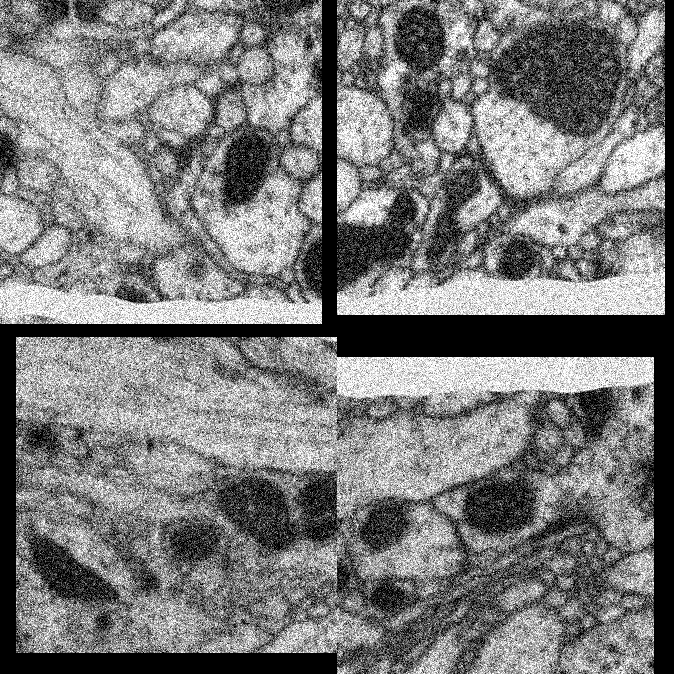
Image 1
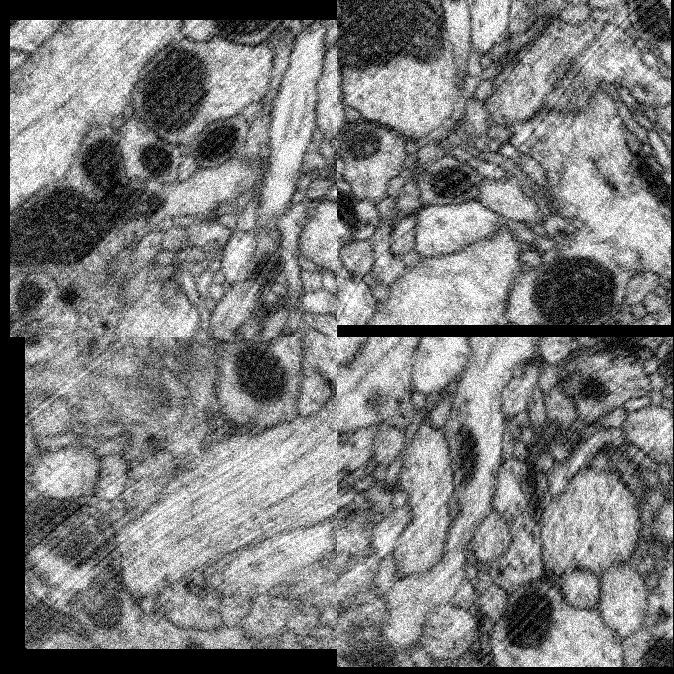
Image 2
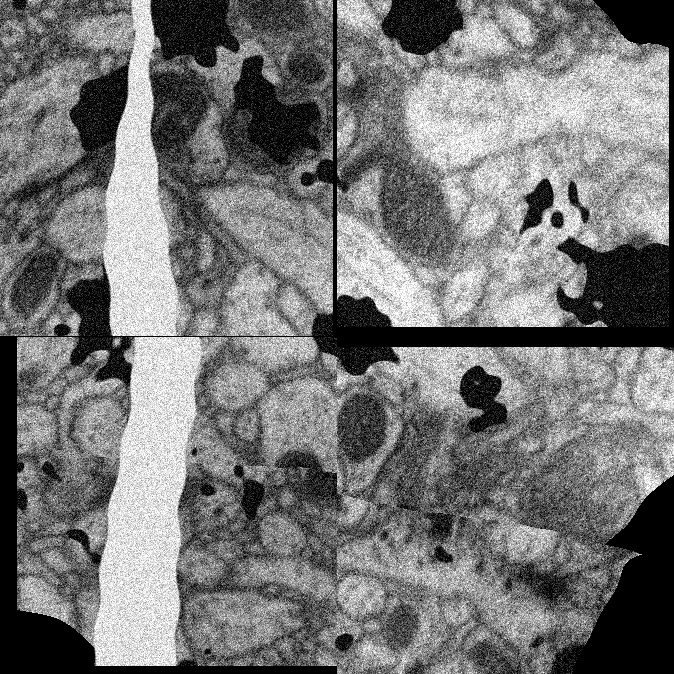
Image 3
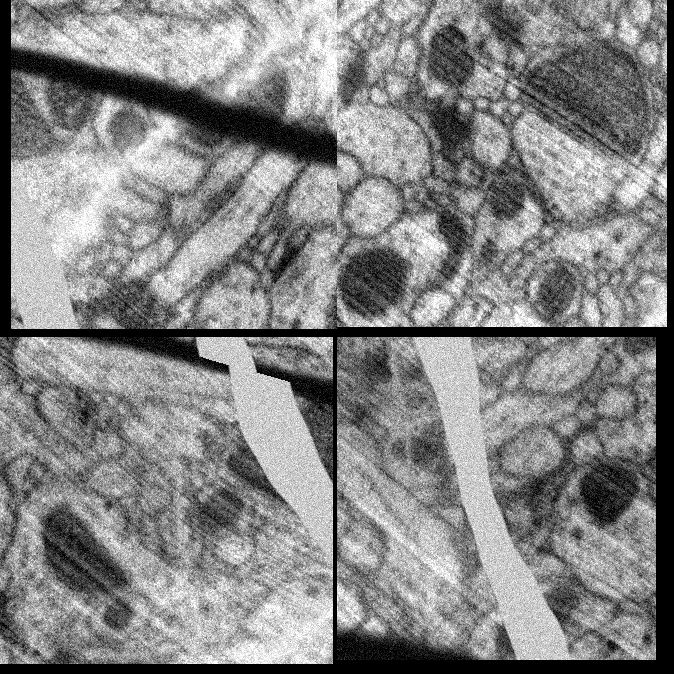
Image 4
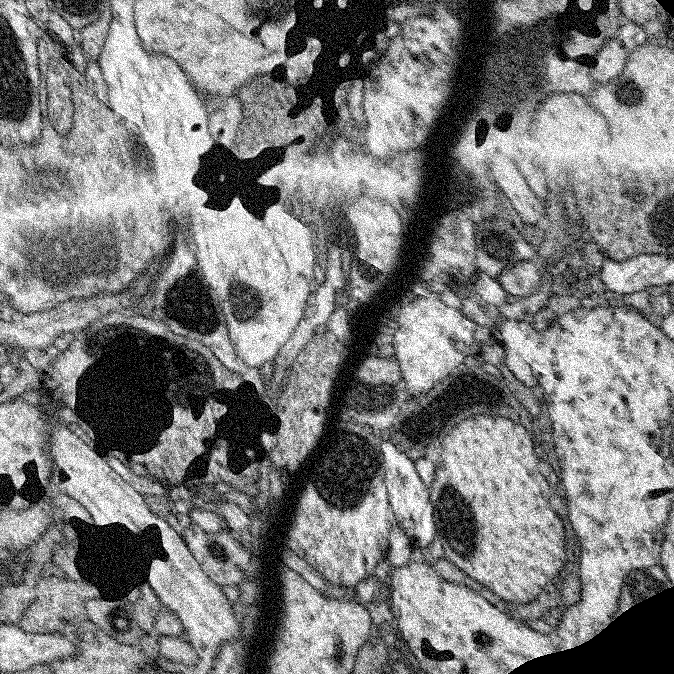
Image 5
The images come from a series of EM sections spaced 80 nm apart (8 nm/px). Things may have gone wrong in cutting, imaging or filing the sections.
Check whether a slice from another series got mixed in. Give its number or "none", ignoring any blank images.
5

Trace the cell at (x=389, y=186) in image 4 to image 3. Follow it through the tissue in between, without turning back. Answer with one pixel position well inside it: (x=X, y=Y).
(x=233, y=387)

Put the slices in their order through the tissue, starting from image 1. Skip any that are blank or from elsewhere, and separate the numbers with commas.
1, 4, 2, 3

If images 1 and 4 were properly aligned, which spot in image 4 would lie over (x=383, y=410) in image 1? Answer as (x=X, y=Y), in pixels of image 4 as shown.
(x=97, y=6)

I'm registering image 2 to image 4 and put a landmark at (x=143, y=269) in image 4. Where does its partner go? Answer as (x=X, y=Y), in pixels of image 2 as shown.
(x=237, y=272)

